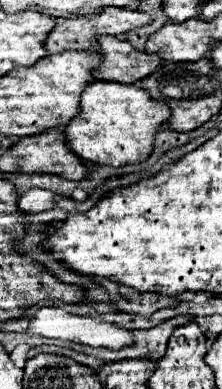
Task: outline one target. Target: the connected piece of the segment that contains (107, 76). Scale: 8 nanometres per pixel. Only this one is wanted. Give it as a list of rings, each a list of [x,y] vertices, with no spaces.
[[[100,37],[100,49],[104,61],[94,71],[96,79],[128,85],[152,75],[162,65],[162,57],[156,57],[156,53],[136,51],[130,43],[116,37]]]

